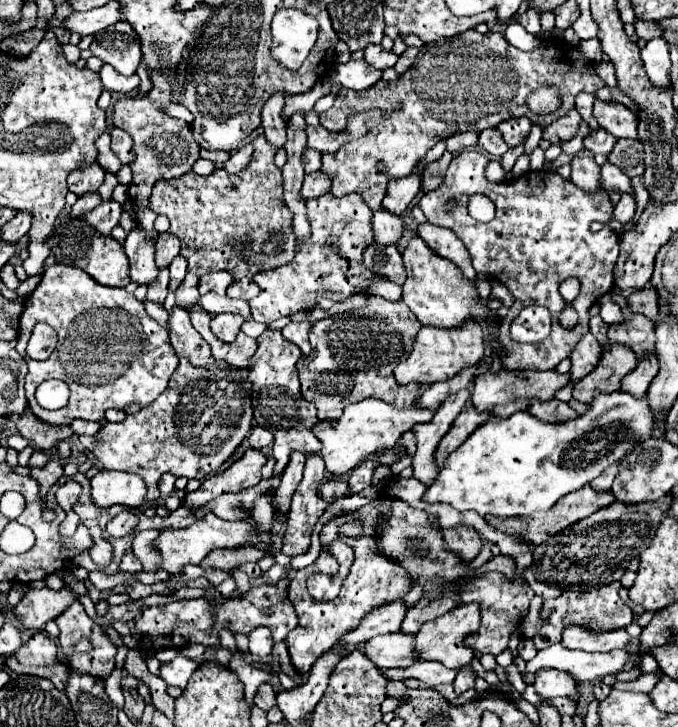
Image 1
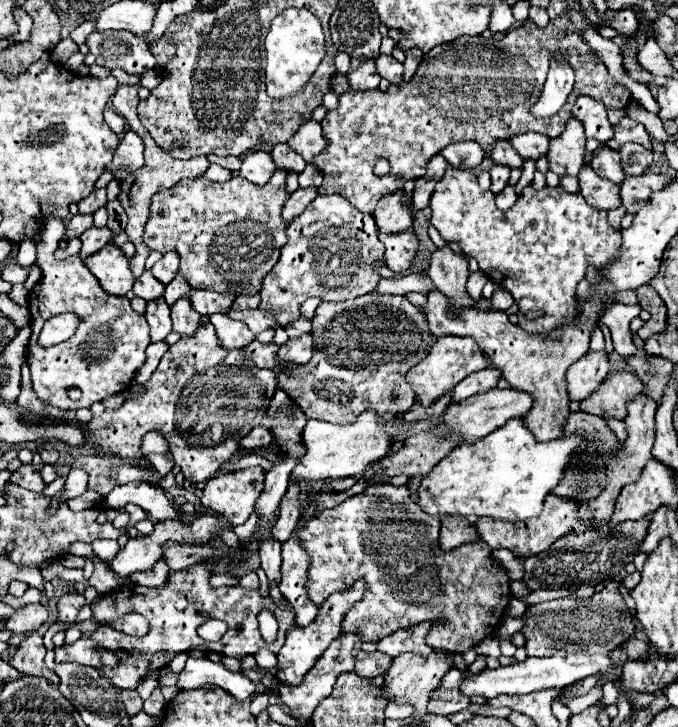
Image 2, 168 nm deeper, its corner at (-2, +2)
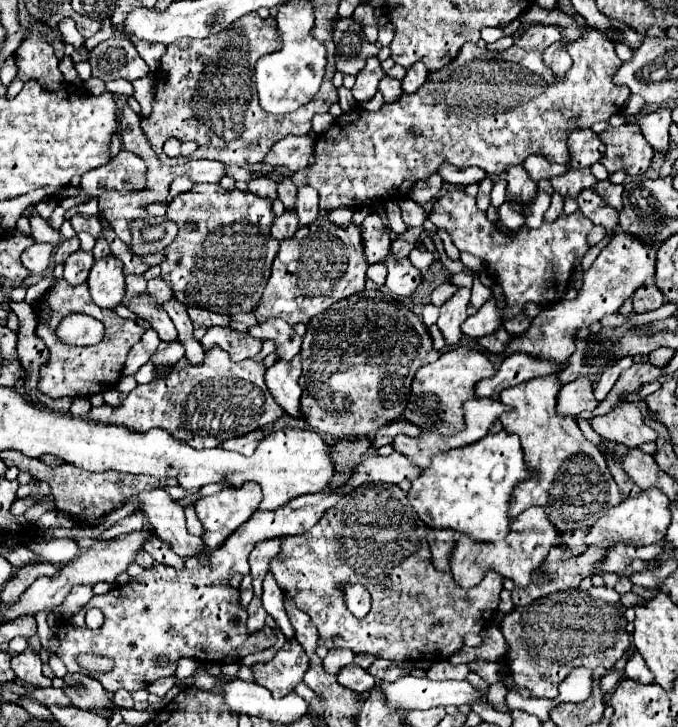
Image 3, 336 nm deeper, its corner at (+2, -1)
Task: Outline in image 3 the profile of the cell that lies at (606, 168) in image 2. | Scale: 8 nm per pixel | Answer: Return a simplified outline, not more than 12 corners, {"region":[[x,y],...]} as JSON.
{"region":[[599,181],[595,193],[617,211],[623,209],[623,185]]}

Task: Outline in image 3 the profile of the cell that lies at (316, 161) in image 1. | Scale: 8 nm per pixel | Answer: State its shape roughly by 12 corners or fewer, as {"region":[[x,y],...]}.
{"region":[[305,185],[297,193],[299,225],[319,217],[319,195]]}

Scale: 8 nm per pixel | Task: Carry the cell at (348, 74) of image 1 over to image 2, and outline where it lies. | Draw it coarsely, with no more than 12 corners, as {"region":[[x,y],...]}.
{"region":[[373,60],[347,74],[353,90],[379,88]]}

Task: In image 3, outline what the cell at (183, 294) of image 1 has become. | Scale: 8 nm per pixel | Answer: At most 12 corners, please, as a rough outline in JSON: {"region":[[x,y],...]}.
{"region":[[179,341],[159,343],[151,355],[155,373],[163,377],[183,357]]}

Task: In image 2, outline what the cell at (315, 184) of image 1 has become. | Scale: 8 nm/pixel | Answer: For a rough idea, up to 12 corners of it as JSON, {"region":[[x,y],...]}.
{"region":[[299,188],[283,206],[285,222],[299,216],[317,188]]}

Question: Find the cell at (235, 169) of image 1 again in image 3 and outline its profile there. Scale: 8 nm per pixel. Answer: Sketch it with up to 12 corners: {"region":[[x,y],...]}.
{"region":[[267,177],[253,179],[249,191],[277,199],[277,183]]}

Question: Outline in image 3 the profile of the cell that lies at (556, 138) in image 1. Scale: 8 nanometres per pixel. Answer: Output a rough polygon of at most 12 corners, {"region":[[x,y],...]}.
{"region":[[571,169],[553,177],[553,189],[565,199],[595,187],[591,169]]}

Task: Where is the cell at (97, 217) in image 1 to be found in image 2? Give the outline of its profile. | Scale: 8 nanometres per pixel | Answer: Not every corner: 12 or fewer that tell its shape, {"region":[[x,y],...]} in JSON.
{"region":[[91,226],[79,236],[79,256],[95,254],[111,240],[107,226]]}

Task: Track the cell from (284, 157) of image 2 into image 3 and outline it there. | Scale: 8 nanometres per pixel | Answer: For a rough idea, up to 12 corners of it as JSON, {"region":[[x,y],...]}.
{"region":[[277,167],[283,175],[279,183],[279,199],[285,209],[295,207],[297,187],[285,167]]}

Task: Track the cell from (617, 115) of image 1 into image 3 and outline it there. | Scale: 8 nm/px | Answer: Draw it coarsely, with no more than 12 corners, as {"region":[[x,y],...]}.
{"region":[[637,125],[599,133],[609,173],[643,175],[653,159]]}

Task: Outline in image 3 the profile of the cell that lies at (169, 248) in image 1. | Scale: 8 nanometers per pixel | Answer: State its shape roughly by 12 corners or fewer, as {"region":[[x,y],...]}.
{"region":[[161,277],[147,283],[155,305],[163,307],[173,299],[169,285]]}

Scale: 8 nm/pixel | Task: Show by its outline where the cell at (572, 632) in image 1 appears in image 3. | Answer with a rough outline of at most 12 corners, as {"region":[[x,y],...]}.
{"region":[[635,651],[625,667],[625,677],[637,683],[653,683],[645,659]]}

